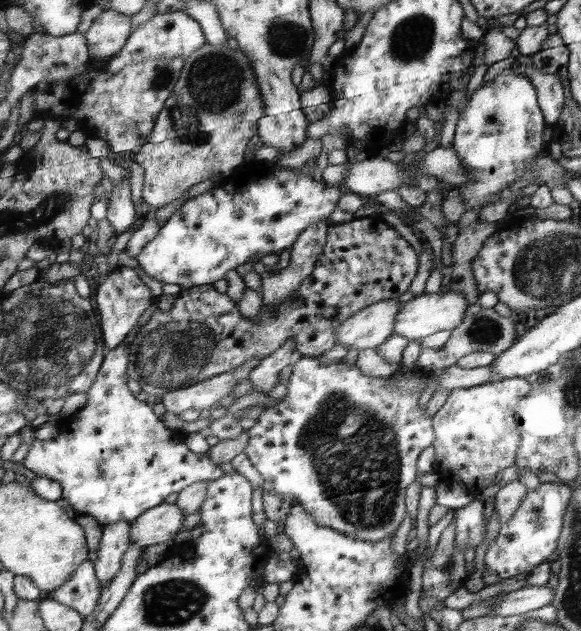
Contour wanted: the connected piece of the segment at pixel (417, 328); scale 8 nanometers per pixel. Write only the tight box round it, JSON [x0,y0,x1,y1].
[395,291,470,340]

